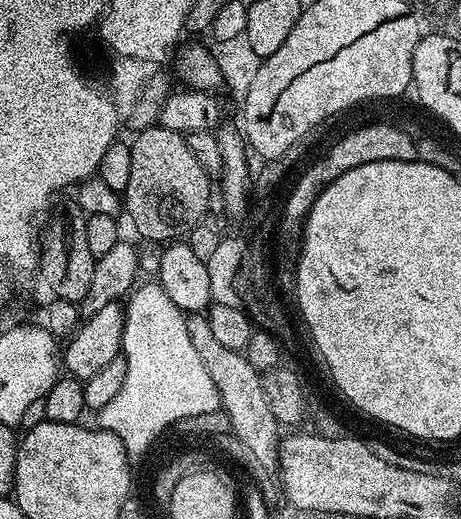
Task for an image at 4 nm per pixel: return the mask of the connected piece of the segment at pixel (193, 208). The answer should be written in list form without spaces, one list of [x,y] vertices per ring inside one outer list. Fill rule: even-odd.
[[[160,126],[145,128],[142,132],[136,133],[129,144],[131,154],[131,178],[128,179],[127,186],[123,193],[123,208],[133,219],[133,224],[137,227],[140,239],[157,240],[162,242],[173,242],[177,236],[188,233],[191,228],[204,214],[210,211],[209,206],[209,183],[211,177],[208,172],[199,166],[195,154],[191,154],[191,146],[187,146],[185,136]]]

